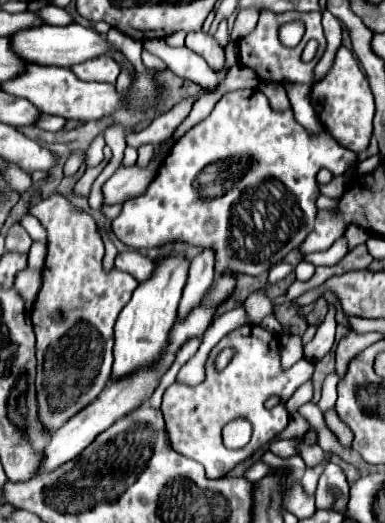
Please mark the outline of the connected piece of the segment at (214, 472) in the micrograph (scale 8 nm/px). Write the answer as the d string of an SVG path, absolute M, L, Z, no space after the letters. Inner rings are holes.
M247 325L247 327L239 327L231 331L211 349L207 363L205 363L203 383L199 385L173 383L171 387L167 387L163 395L161 411L167 423L167 433L169 433L169 441L173 449L201 463L207 471L207 477L211 479L225 477L231 469L235 469L239 463L249 459L257 449L269 443L271 437L275 437L279 431L287 427L289 413L285 409L285 403L297 391L301 383L311 379L313 367L315 367L313 363L309 363L307 359L301 359L295 367L283 369L281 353L279 353L279 339L277 335L269 333L263 327ZM225 347L235 349L235 355L229 361L229 365L221 373L217 373L213 369L213 359ZM269 397L279 397L279 403L273 409L265 407L265 401ZM239 417L245 417L253 425L253 437L243 449L229 451L223 445L221 431L229 421L239 419Z

